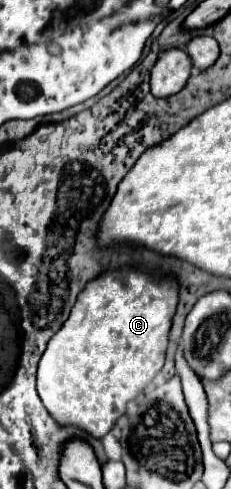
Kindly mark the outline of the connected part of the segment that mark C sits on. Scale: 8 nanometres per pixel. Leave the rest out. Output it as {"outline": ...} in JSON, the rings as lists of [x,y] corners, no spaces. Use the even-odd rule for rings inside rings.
{"outline":[[[120,267],[86,283],[70,311],[70,317],[48,341],[48,347],[38,363],[38,395],[60,425],[76,425],[102,439],[116,419],[124,415],[126,403],[136,399],[136,395],[164,365],[168,333],[178,305],[178,289],[180,283],[170,279],[170,275],[152,277],[136,267]]]}

